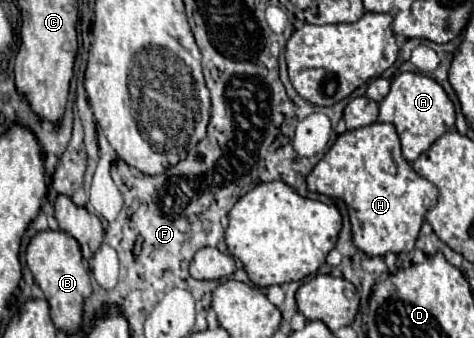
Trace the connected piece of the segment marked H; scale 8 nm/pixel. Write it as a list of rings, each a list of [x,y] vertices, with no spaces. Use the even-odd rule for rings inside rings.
[[[373,122],[369,126],[347,130],[345,134],[341,134],[307,176],[307,188],[335,200],[343,200],[347,204],[353,228],[353,244],[367,256],[385,256],[387,252],[411,252],[415,248],[415,240],[419,236],[427,210],[437,204],[437,188],[411,168],[411,164],[401,154],[395,126],[383,122]]]

